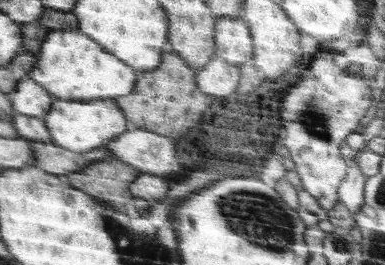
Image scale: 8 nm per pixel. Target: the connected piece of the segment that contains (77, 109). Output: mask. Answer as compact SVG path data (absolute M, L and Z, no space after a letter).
M54 99L54 107L45 121L53 134L53 142L75 152L94 151L105 147L113 140L119 139L127 130L129 122L118 99L103 99L94 101Z

